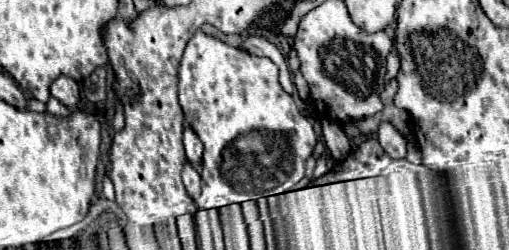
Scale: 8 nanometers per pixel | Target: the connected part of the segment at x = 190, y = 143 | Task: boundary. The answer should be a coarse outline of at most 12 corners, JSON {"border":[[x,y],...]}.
{"border":[[184,128],[184,150],[188,162],[202,168],[202,142],[196,132]]}

